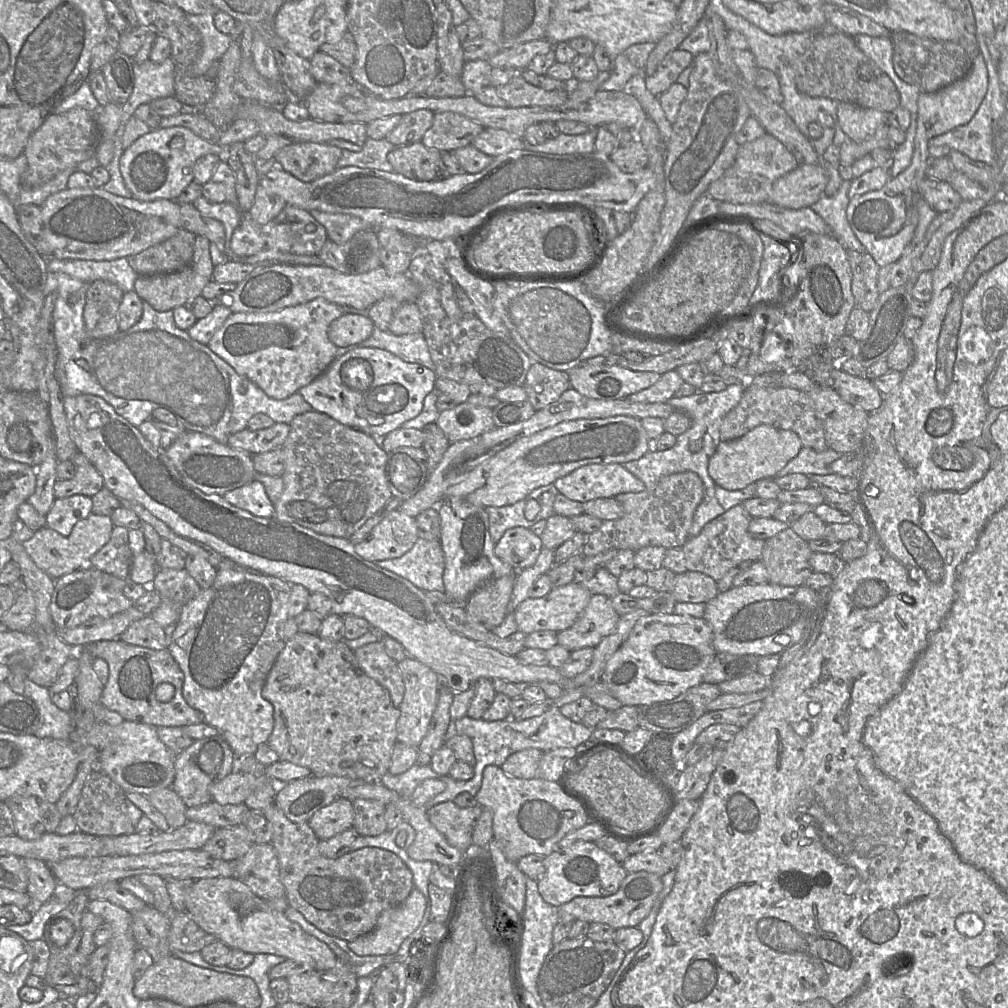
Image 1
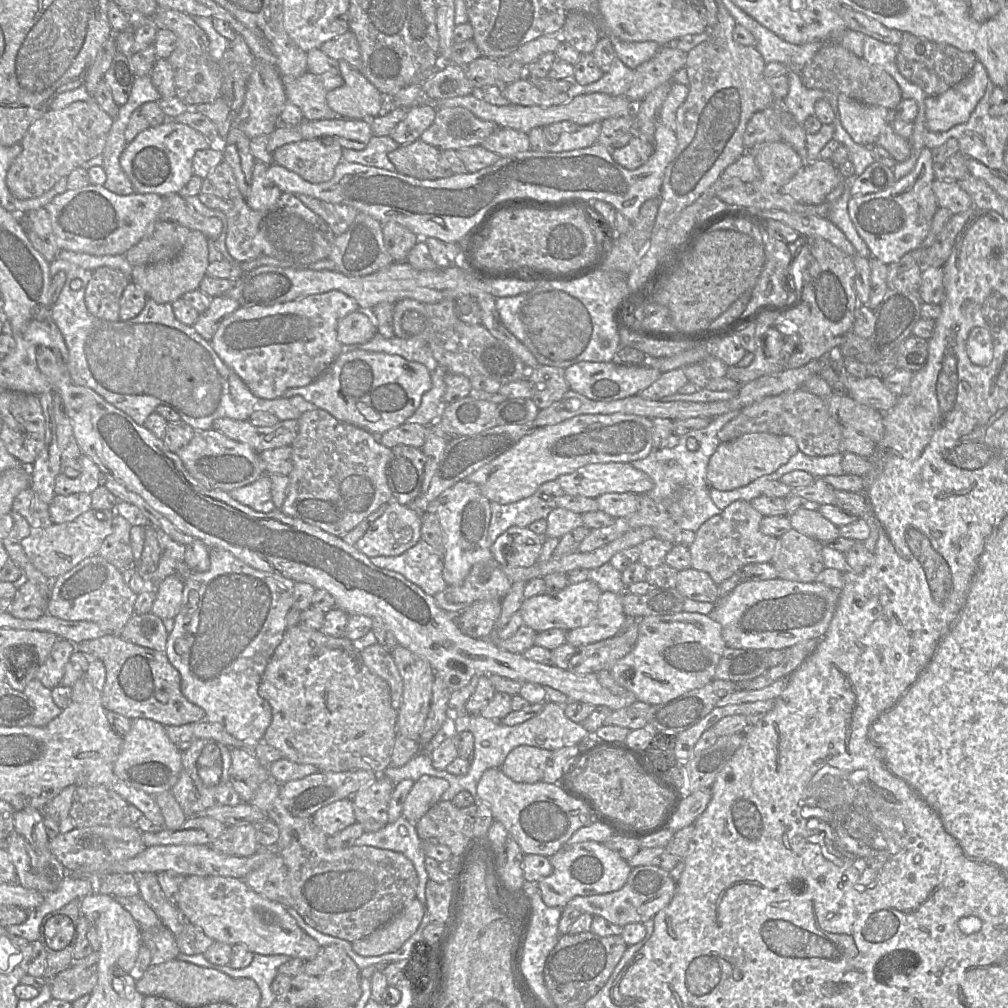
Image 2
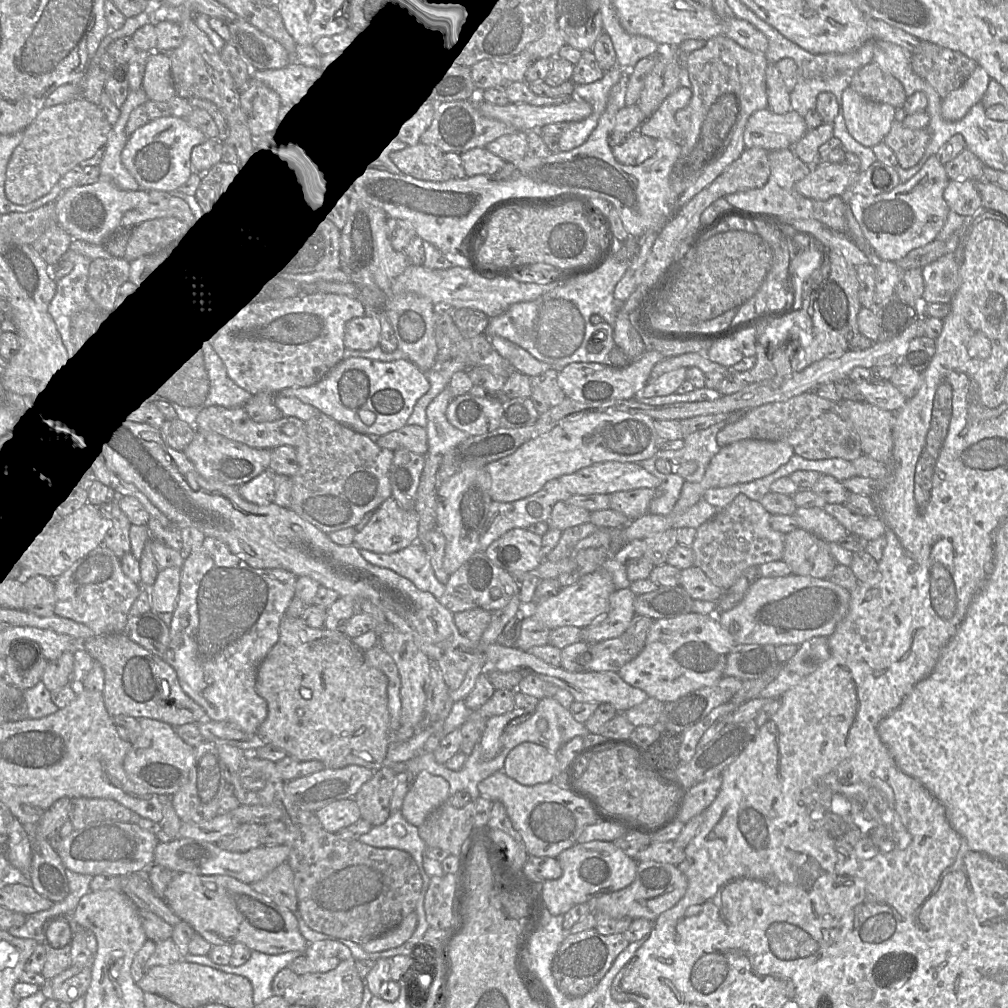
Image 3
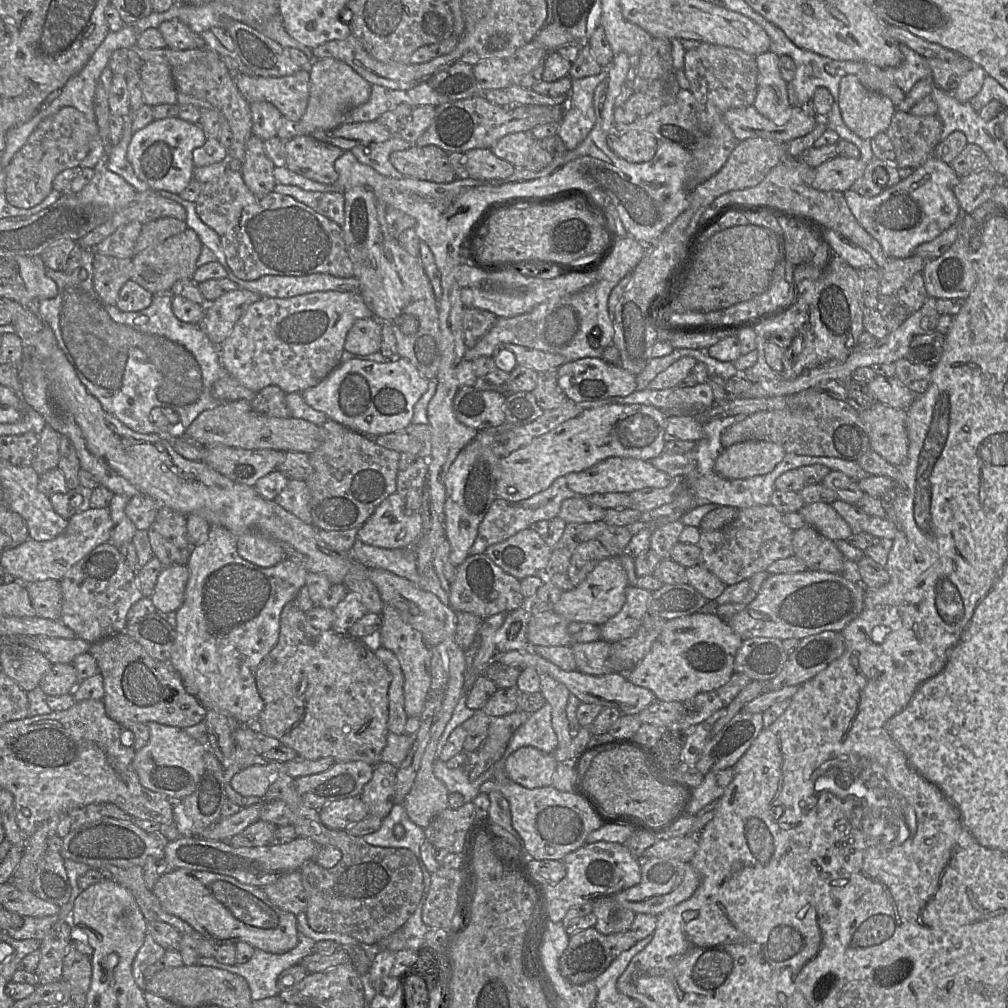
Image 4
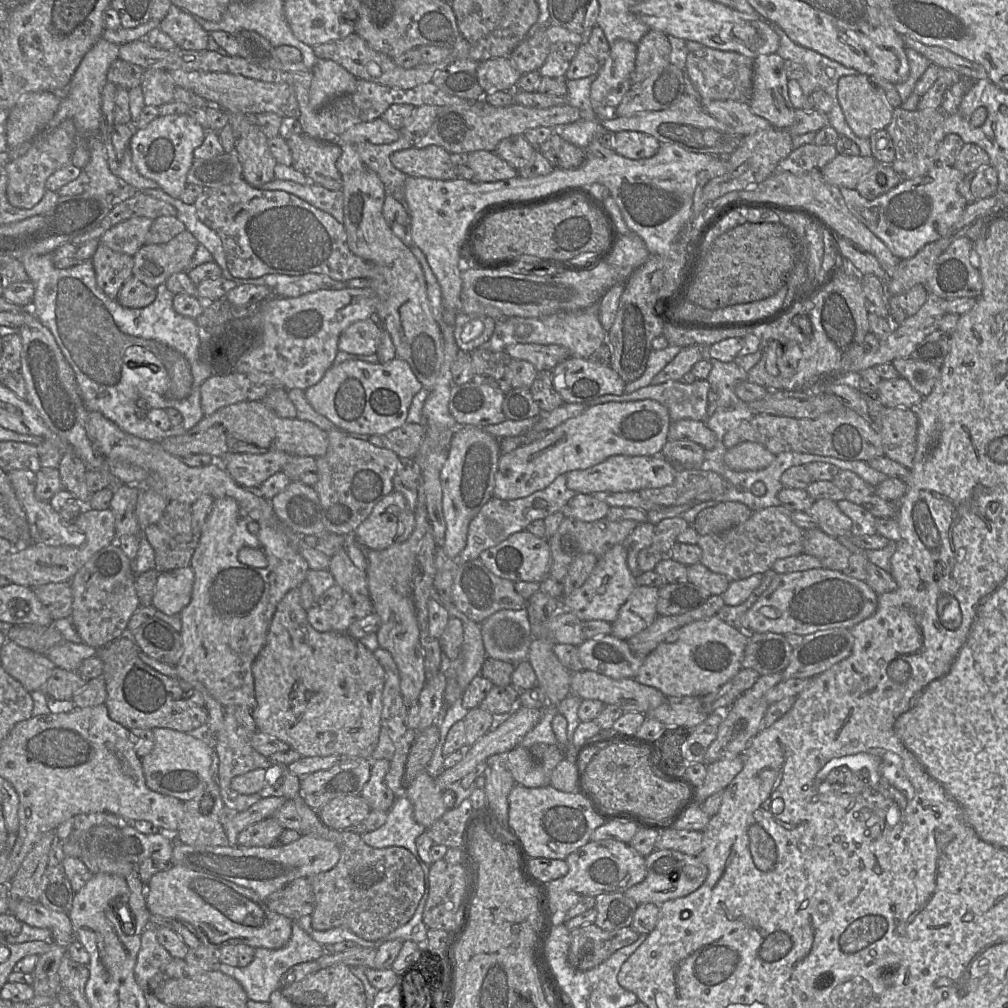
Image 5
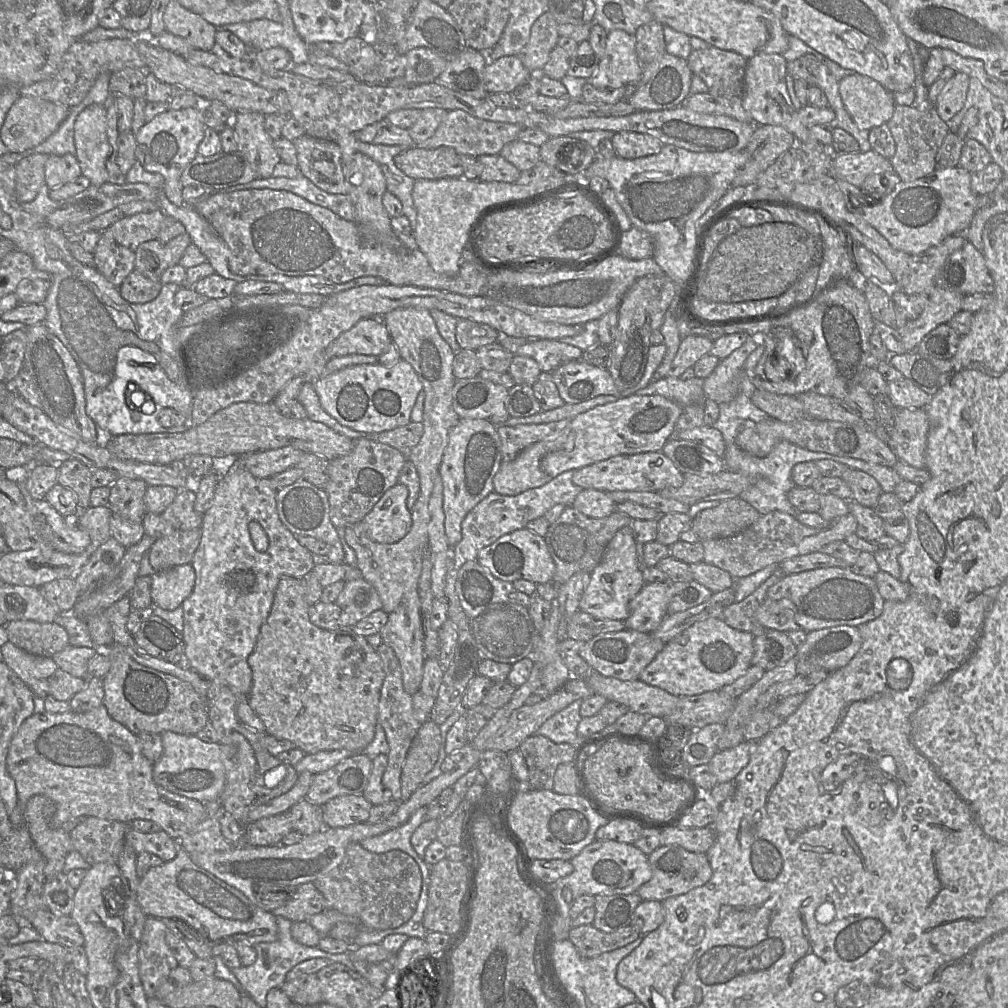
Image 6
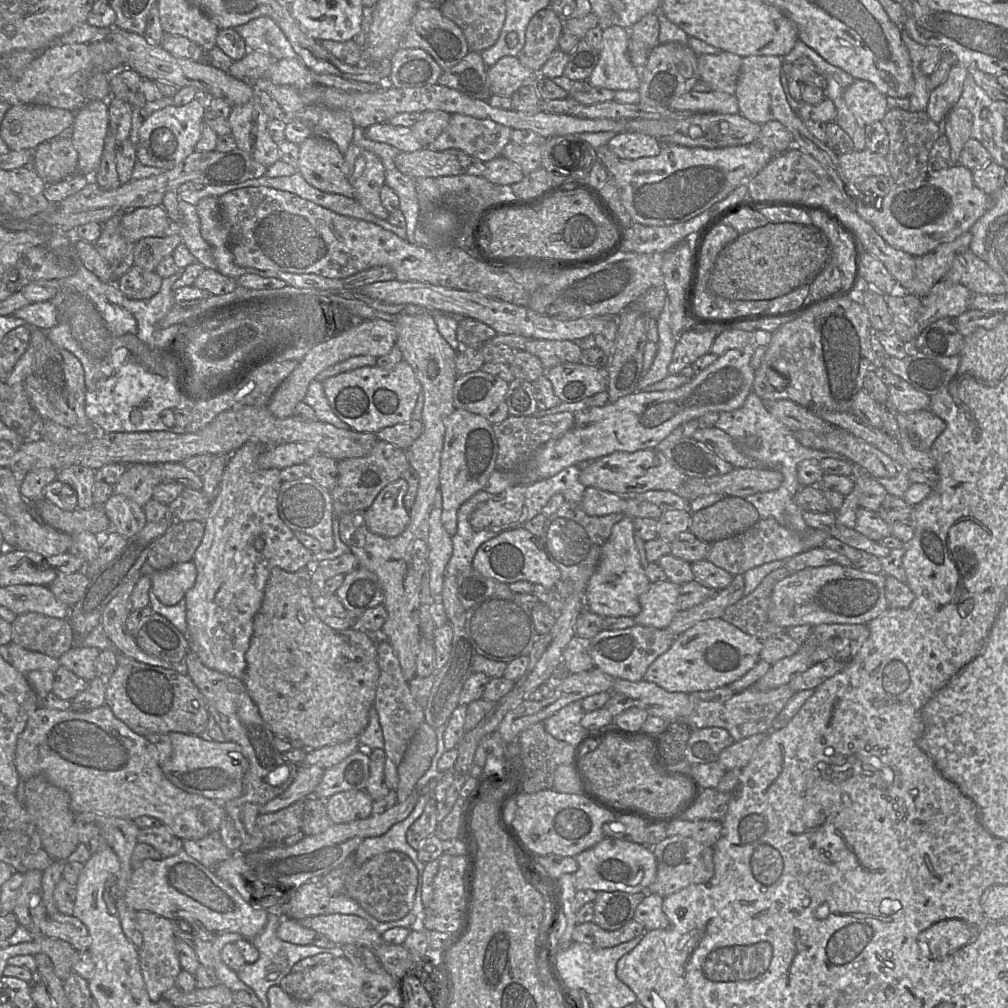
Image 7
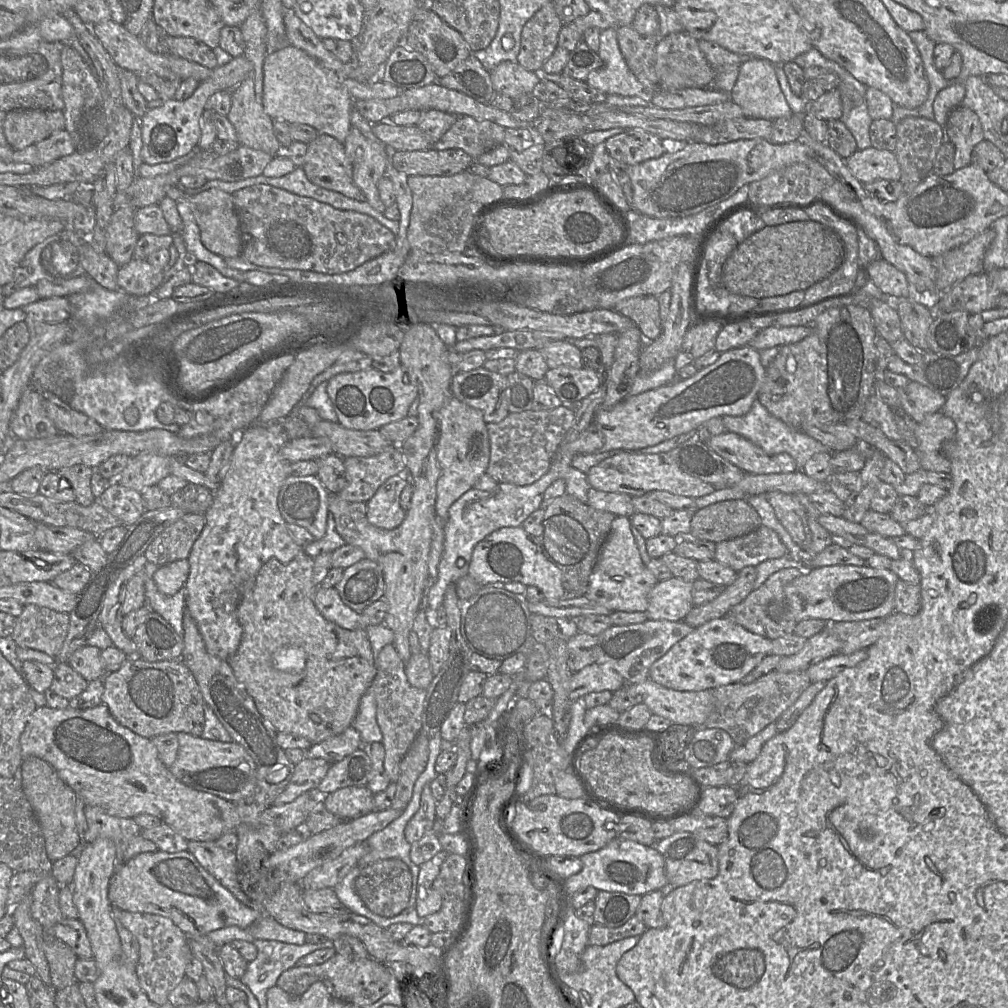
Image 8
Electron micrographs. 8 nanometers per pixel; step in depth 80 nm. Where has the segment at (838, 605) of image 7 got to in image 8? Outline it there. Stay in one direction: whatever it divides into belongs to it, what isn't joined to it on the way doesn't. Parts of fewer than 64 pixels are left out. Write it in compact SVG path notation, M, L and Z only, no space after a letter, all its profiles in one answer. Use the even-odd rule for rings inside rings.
M833 565L808 568L785 586L790 613L798 623L816 618L832 622L855 622L886 618L894 611L895 587L899 577L890 569Z

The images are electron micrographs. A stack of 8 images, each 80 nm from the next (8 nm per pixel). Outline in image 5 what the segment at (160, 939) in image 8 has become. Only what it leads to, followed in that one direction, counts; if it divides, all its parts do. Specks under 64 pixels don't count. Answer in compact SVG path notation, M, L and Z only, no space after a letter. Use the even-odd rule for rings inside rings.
M148 926L141 937L141 948L134 969L135 979L145 994L151 992L150 979L163 972L172 959L171 954L159 943L156 927Z

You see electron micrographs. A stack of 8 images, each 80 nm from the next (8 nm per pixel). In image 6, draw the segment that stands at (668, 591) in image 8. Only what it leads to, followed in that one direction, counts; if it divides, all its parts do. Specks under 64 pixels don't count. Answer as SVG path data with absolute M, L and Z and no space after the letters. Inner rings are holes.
M648 583L629 603L629 615L625 628L644 633L653 632L667 613L667 583Z

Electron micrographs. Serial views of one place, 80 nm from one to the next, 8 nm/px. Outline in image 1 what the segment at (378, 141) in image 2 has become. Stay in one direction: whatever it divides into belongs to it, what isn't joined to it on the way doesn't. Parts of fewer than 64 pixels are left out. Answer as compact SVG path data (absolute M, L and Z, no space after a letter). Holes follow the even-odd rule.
M367 138L363 149L359 152L342 150L337 168L357 166L391 173L394 169L388 161L388 154L394 149L395 146L387 138L380 140Z

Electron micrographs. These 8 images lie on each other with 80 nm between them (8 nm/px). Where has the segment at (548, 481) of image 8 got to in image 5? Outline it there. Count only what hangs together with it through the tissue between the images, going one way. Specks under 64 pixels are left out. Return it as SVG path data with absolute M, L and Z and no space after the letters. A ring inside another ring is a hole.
M566 473L561 474L546 488L524 498L503 500L493 496L469 523L467 543L458 556L458 563L478 559L481 552L496 546L510 535L525 530L534 520L544 520L547 516L561 511L566 503L577 495L577 492L567 487L566 477Z

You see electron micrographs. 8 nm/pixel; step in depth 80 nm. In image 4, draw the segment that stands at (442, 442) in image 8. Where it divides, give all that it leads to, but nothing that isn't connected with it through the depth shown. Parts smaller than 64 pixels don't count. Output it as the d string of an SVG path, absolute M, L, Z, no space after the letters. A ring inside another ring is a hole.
M473 440L460 451L445 476L444 529L450 544L449 560L455 567L469 556L479 524L497 498L495 485L499 459L490 449Z

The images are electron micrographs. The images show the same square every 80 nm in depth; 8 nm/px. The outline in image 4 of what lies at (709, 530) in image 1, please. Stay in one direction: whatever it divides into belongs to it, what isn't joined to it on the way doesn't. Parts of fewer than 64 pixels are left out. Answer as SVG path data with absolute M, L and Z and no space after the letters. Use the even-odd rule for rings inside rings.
M759 505L739 509L737 518L725 527L713 531L701 531L698 547L701 549L699 564L718 577L726 586L749 580L758 572L779 559L794 556L794 531L783 521L783 514L772 505Z

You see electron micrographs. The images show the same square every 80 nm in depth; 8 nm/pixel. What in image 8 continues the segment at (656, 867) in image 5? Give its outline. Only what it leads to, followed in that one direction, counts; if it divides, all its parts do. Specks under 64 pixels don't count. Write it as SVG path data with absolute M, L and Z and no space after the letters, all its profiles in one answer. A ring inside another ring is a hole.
M675 832L655 843L663 856L668 889L717 876L718 847L690 832Z

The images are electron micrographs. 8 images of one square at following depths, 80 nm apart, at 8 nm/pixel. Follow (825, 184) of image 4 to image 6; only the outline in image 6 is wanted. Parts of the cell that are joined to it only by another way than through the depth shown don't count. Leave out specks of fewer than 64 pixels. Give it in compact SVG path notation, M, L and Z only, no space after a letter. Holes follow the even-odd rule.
M869 150L857 153L834 153L829 174L836 180L844 180L859 188L868 175L890 171L893 171L890 160Z

